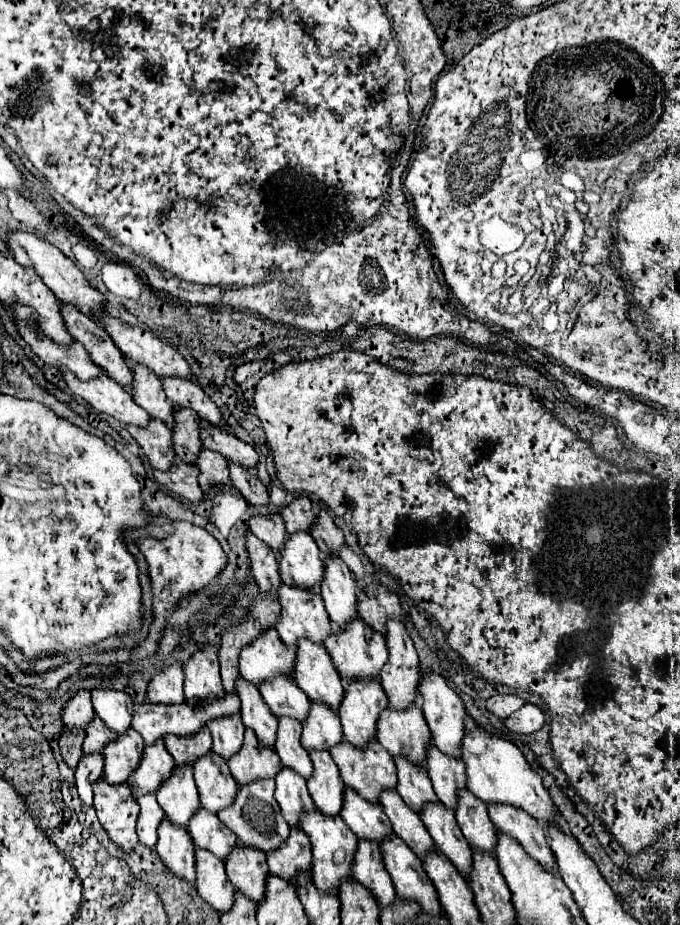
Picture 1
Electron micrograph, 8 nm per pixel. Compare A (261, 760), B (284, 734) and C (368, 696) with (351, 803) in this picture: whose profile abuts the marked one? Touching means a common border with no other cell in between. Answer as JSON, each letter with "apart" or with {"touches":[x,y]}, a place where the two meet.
{"A":"apart","B":"apart","C":"apart"}

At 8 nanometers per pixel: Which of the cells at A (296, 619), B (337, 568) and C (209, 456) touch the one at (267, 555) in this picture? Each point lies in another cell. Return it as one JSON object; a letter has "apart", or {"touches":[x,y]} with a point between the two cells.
{"A":{"touches":[277,590]},"B":"apart","C":"apart"}

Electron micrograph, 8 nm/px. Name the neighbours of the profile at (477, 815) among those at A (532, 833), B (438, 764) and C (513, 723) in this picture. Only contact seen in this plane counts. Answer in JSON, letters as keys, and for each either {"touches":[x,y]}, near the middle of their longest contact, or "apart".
{"A":{"touches":[489,817]},"B":{"touches":[456,797]},"C":"apart"}

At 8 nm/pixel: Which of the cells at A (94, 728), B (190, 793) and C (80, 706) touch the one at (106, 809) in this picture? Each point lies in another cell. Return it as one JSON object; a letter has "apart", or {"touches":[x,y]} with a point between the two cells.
{"A":"apart","B":"apart","C":"apart"}

